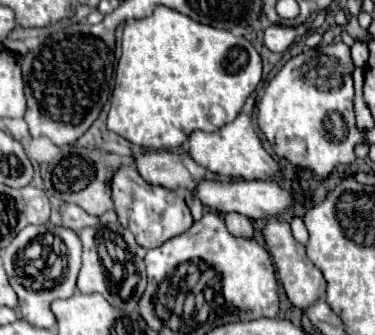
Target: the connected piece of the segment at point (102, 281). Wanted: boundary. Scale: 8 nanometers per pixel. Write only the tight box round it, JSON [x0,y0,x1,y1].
[78,227,124,307]

